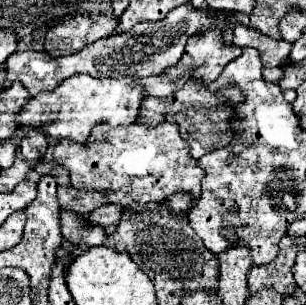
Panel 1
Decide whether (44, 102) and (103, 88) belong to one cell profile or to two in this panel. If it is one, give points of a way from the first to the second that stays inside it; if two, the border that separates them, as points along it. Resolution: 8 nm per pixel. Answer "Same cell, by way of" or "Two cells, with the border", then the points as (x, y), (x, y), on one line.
Same cell, by way of (82, 90)

